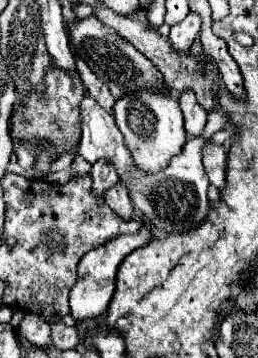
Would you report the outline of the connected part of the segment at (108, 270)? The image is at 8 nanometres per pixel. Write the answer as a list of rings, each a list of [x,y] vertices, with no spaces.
[[[146,225],[136,235],[122,235],[122,237],[116,237],[116,239],[104,243],[102,247],[88,251],[82,257],[82,261],[78,263],[78,281],[70,291],[70,315],[74,319],[98,319],[102,313],[106,313],[108,305],[112,301],[114,289],[116,289],[116,273],[118,273],[120,263],[124,261],[126,255],[130,255],[134,249],[146,245],[150,239],[152,239],[152,229],[150,229],[150,225]]]

